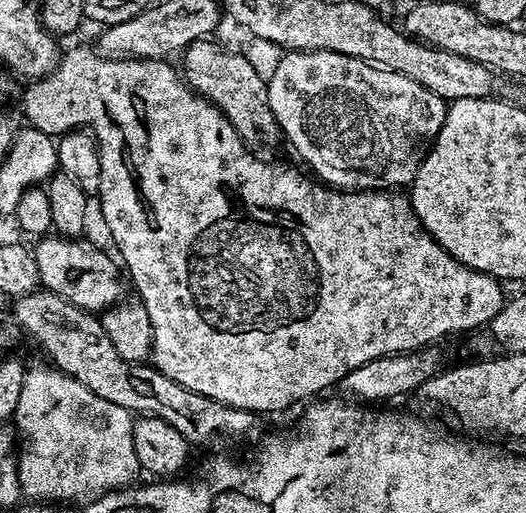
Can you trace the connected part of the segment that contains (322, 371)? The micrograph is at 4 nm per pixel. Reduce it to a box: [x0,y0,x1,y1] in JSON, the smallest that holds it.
[22,45,504,413]

